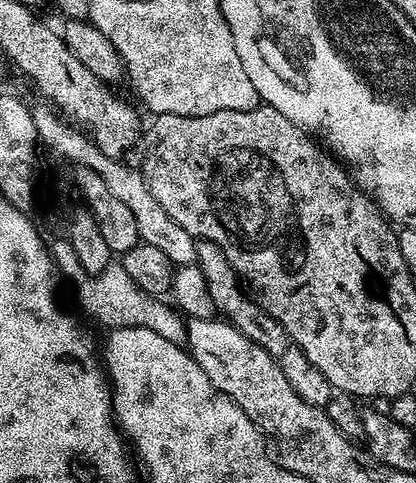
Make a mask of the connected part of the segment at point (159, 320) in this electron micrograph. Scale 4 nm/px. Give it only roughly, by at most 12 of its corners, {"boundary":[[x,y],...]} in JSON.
{"boundary":[[66,239],[51,242],[61,278],[112,329],[146,327],[180,343],[186,321],[111,263],[81,270]]}

